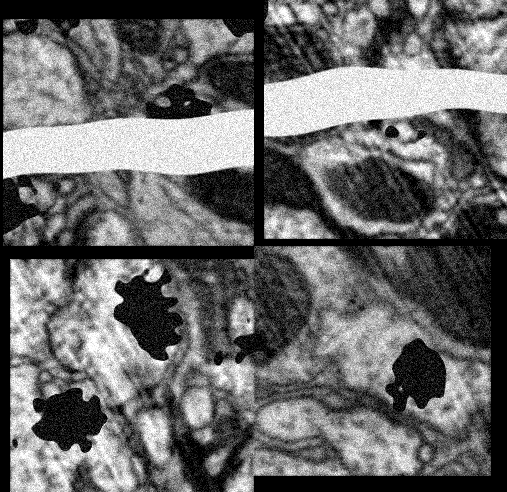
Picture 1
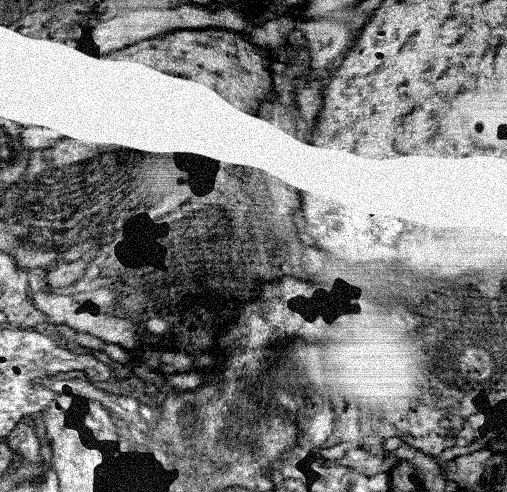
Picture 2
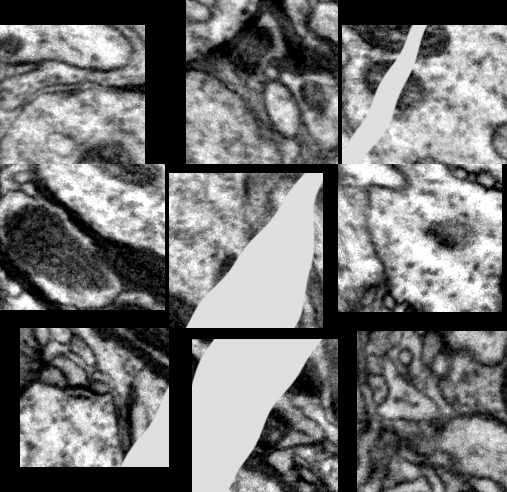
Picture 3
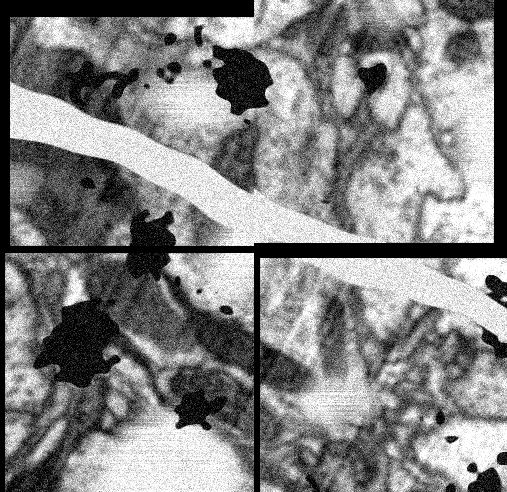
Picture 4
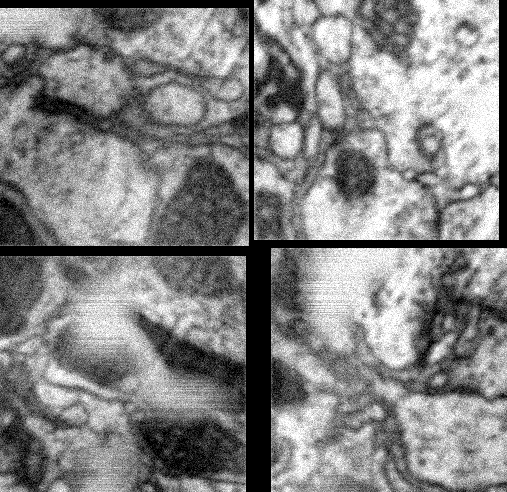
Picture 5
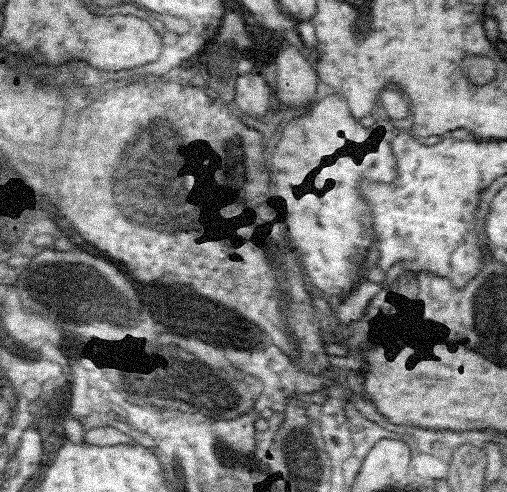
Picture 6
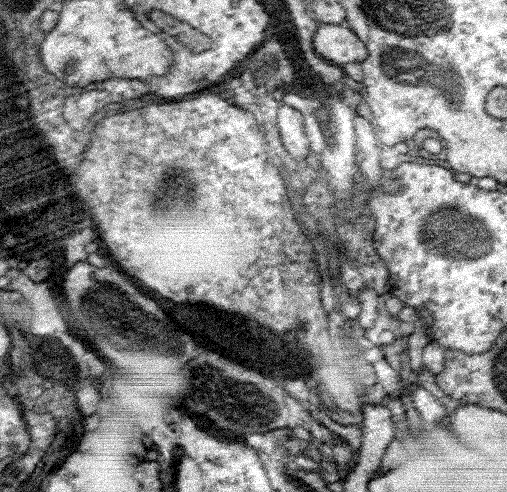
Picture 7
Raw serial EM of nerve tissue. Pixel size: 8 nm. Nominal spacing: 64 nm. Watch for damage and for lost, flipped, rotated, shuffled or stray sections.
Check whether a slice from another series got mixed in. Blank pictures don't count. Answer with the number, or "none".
2

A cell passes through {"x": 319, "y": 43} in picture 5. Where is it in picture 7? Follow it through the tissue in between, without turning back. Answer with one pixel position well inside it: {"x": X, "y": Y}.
{"x": 339, "y": 44}

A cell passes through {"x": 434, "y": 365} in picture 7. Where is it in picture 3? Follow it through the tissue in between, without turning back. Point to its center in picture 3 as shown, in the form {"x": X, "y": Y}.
{"x": 441, "y": 366}

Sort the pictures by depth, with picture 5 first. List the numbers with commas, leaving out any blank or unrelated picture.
5, 1, 6, 4, 3, 7

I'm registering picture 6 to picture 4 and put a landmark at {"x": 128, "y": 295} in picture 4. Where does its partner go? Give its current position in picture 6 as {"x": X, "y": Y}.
{"x": 74, "y": 292}

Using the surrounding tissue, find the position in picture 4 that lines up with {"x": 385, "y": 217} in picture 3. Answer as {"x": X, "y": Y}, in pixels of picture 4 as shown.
{"x": 432, "y": 216}

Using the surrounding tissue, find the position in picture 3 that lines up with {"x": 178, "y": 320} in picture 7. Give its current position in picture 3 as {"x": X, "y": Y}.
{"x": 114, "y": 260}

